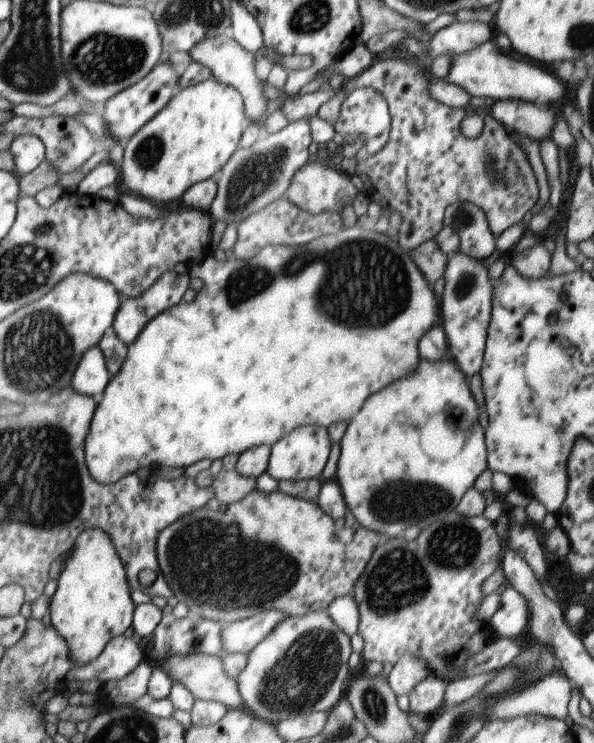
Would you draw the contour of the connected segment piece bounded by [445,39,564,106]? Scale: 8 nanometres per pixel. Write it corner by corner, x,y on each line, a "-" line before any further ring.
492,39
469,52
451,55
451,66
445,76
449,84
460,86
469,96
487,97
492,100
523,100
531,104
551,106
563,96
562,82
553,74
553,70
543,66
531,66
524,58
513,55
510,51
499,49

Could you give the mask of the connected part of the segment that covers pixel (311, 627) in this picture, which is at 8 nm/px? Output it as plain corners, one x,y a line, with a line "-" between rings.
310,612
303,616
285,617
247,655
245,668
235,677
240,691
242,708
259,720
276,725
281,719
315,711
329,711
345,690
349,676
347,656
350,653
349,637
337,628
324,612

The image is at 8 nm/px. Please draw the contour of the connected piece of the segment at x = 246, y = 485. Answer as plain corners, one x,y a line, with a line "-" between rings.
221,469
212,480
214,497
221,507
241,500
245,494
255,489
255,479
247,478
231,470

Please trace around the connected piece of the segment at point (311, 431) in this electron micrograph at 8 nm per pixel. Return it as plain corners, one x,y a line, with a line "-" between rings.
301,426
301,428
295,428
293,432
285,434
285,440
279,439
270,446
265,472
276,481
320,480
319,472
323,470
327,456
329,456
329,440
327,440
325,428
321,428
321,426

